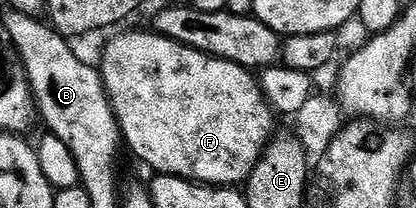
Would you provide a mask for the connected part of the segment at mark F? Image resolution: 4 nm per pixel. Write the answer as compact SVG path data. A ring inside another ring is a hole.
M153 30L126 31L123 35L116 36L107 45L106 52L102 55L100 70L102 81L106 84L106 93L110 96L110 103L114 107L114 115L118 118L118 127L122 130L125 146L127 148L131 147L134 150L135 157L143 159L151 167L151 172L160 175L175 175L181 179L188 179L211 187L242 185L253 174L254 167L262 160L262 156L275 134L275 132L273 133L274 119L276 120L275 112L267 102L266 94L262 91L261 82L256 78L253 70L244 68L239 63L230 63L227 59L215 59L213 55L206 55L202 51L186 47L182 43L177 43L175 39L159 35Z

